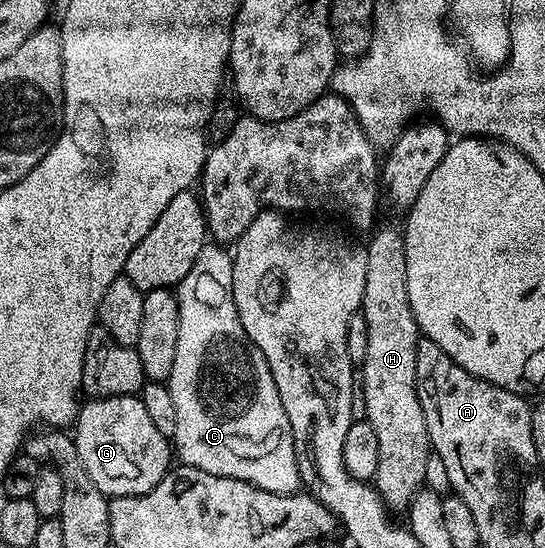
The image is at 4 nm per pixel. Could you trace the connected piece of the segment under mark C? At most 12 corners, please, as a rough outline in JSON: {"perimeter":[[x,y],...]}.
{"perimeter":[[214,243],[176,289],[181,464],[302,480],[272,371]]}

